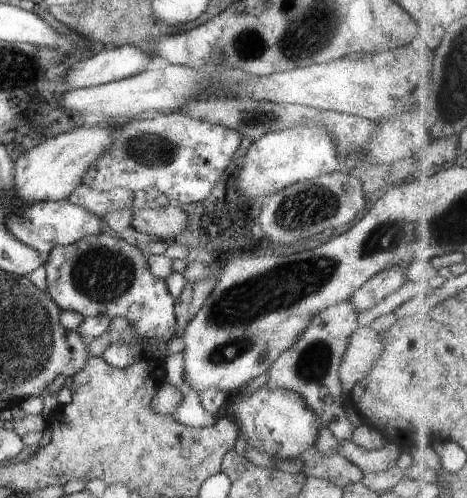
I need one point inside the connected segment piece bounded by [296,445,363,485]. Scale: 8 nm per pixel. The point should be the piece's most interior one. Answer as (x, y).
(335, 468)

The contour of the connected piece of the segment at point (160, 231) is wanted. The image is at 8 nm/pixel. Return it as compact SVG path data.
M168 204L158 208L134 209L133 227L141 234L154 235L158 241L173 242L175 236L185 230L187 218L177 204Z

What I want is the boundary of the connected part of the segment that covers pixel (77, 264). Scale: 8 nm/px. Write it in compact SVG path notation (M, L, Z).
M96 234L82 236L71 244L53 246L49 250L49 256L44 263L46 272L46 293L49 298L60 308L61 311L75 311L84 317L107 316L113 318L125 318L133 330L133 336L129 342L120 340L121 345L108 347L102 354L103 360L111 366L125 368L131 364L137 356L143 354L148 358L165 360L165 344L173 336L175 330L175 316L173 304L175 301L165 288L165 281L161 276L152 275L147 268L147 259L136 246L131 246L115 236Z

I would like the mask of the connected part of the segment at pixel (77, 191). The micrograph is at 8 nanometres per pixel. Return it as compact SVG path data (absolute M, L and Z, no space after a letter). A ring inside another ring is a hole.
M79 185L70 192L66 198L69 204L81 206L93 216L99 216L100 219L105 216L109 210L121 210L121 208L130 208L133 202L133 192L125 188L112 188L108 191L99 191L93 188L87 188L85 185Z

